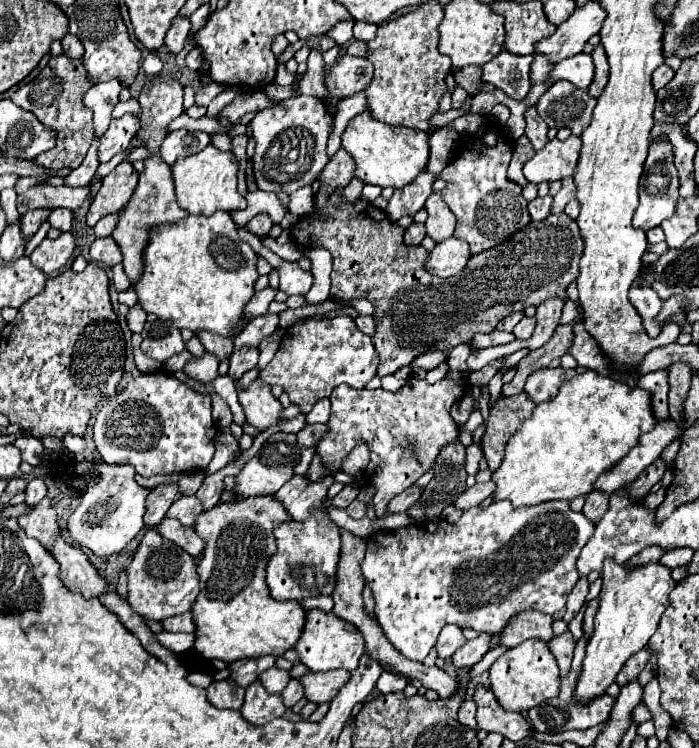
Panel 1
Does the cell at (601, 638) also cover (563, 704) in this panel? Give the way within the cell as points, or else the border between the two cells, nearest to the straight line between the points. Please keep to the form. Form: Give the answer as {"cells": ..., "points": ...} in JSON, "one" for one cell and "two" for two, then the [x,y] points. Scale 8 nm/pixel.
{"cells":"two","points":[[588,638],[585,660],[583,660],[580,676],[574,691],[574,701],[585,705],[606,693]]}

